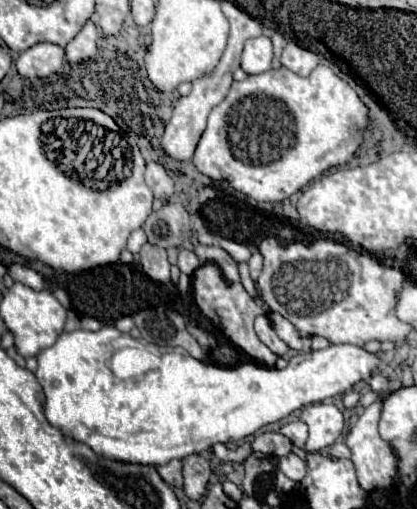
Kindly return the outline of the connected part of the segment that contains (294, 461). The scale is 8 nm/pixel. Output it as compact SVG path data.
M289 453L287 457L281 457L279 459L279 469L285 477L289 477L291 481L297 481L297 483L305 477L305 471L307 471L305 463L295 453Z

